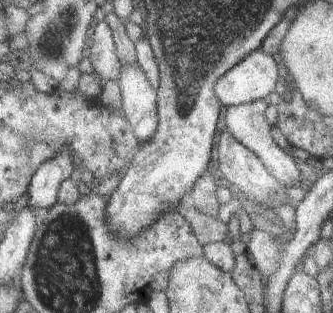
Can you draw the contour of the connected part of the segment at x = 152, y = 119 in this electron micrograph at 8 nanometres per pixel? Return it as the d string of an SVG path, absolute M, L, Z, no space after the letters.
M138 60L135 63L121 63L117 83L121 91L123 110L139 141L141 144L150 143L160 124L158 90L153 87Z

